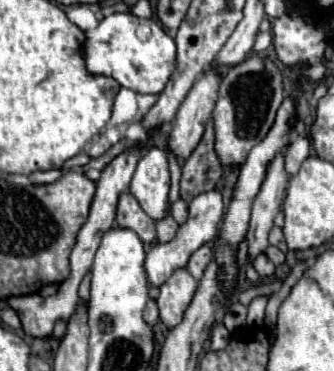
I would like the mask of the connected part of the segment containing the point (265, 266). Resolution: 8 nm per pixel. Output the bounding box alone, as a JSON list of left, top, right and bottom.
[250,253,274,277]

